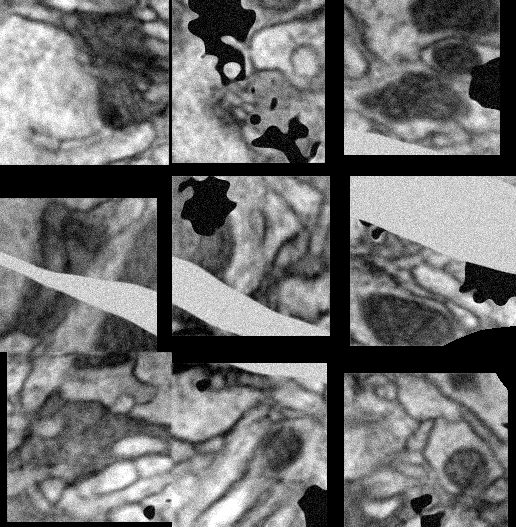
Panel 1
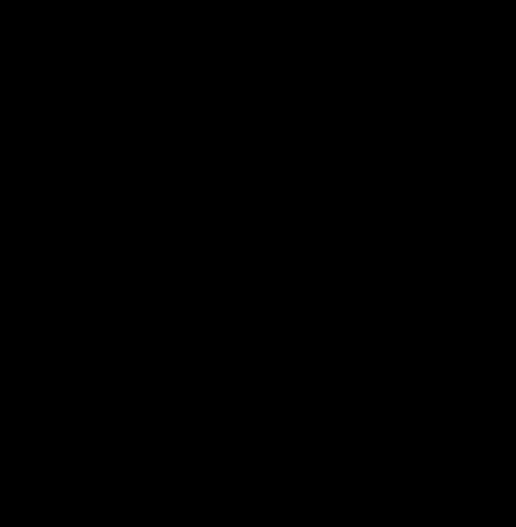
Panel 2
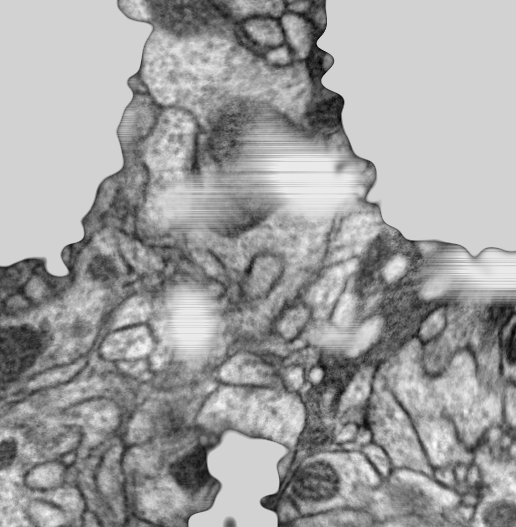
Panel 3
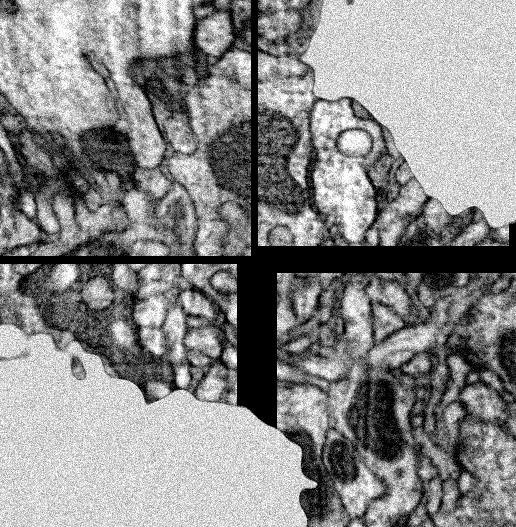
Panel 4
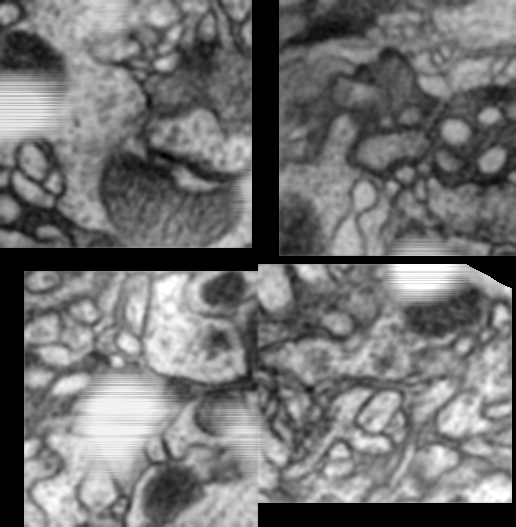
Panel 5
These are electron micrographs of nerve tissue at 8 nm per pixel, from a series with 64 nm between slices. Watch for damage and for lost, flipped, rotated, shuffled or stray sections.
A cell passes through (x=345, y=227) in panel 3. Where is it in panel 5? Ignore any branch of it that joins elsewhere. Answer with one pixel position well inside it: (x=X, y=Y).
(x=470, y=73)

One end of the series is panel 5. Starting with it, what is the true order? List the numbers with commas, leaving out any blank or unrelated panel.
5, 3, 1, 4

